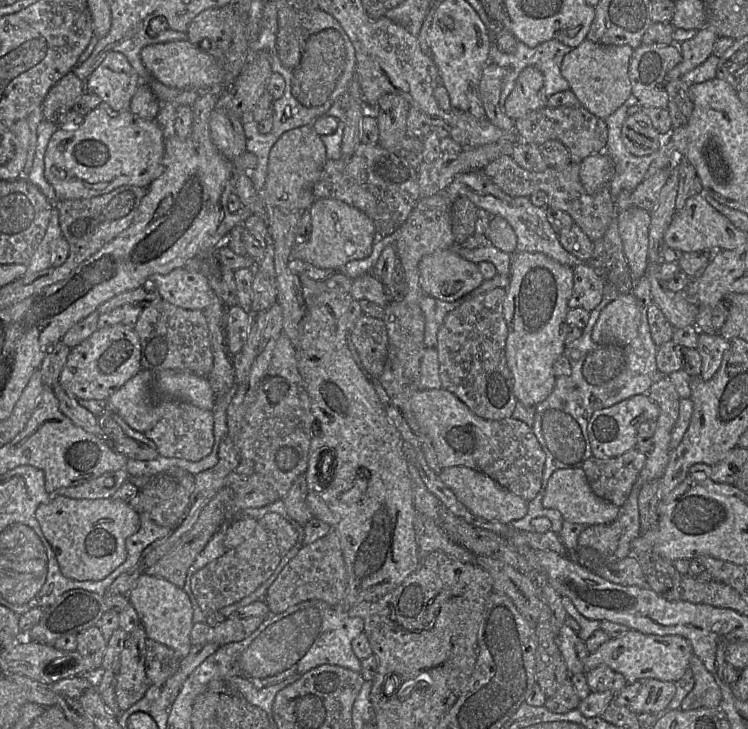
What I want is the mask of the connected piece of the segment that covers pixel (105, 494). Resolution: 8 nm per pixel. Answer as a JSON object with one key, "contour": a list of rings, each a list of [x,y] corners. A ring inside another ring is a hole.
{"contour":[[[125,470],[113,471],[78,486],[58,489],[53,495],[69,499],[108,499],[127,481],[129,474]]]}

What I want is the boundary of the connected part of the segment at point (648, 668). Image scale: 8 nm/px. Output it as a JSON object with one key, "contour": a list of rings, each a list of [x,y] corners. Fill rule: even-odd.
{"contour":[[[629,629],[617,638],[610,638],[585,661],[586,672],[605,664],[624,676],[628,684],[645,679],[676,682],[689,667],[692,656],[691,643],[678,635],[659,636]]]}

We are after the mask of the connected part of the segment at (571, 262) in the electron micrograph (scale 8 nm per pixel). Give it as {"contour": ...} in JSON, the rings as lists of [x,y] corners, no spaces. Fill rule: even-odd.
{"contour":[[[473,170],[467,173],[462,173],[457,175],[456,177],[453,178],[452,182],[439,194],[443,195],[445,198],[448,198],[450,201],[454,201],[456,198],[458,197],[466,197],[469,200],[471,200],[475,206],[478,209],[484,209],[490,216],[500,216],[502,218],[504,218],[512,227],[513,231],[516,234],[516,238],[517,238],[517,244],[516,244],[516,252],[518,253],[522,253],[522,252],[529,252],[529,253],[543,253],[545,255],[547,255],[548,257],[554,259],[555,261],[559,262],[562,265],[568,266],[570,268],[575,267],[576,265],[580,264],[580,263],[587,263],[587,262],[582,262],[581,260],[579,260],[577,257],[573,256],[572,254],[570,254],[569,252],[567,252],[559,243],[559,239],[558,239],[558,235],[553,231],[552,227],[550,226],[549,222],[547,221],[546,218],[546,211],[544,207],[536,207],[534,206],[529,197],[524,197],[524,196],[520,196],[520,197],[511,197],[509,195],[507,195],[506,193],[504,193],[497,185],[495,185],[485,174],[482,170]]]}

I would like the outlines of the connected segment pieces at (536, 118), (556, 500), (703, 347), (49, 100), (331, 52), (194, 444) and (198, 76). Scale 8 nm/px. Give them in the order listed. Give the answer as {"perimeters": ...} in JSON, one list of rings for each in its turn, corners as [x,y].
{"perimeters":[[[[583,106],[543,107],[514,121],[514,129],[520,142],[541,145],[548,140],[560,141],[569,151],[570,161],[580,164],[586,157],[604,152],[608,130],[604,119],[590,113]]],[[[582,468],[555,470],[548,480],[542,505],[558,510],[566,521],[583,525],[607,524],[619,516],[618,506],[593,493]]],[[[699,333],[697,350],[702,359],[701,379],[710,380],[718,371],[724,353],[729,349],[729,341],[719,333],[709,335]]],[[[69,71],[47,92],[41,106],[43,119],[57,123],[84,92],[84,81]]],[[[320,29],[306,37],[299,64],[291,70],[292,96],[303,106],[313,107],[324,101],[341,76],[348,60],[348,49],[343,35],[337,29]]],[[[153,384],[149,387],[149,396],[159,404],[160,419],[144,435],[152,441],[161,457],[198,462],[211,453],[214,446],[214,417],[212,411],[164,396]]],[[[188,40],[151,44],[145,46],[140,55],[151,77],[168,87],[193,89],[199,92],[219,92],[219,94],[222,91],[223,71],[217,60]]]]}

